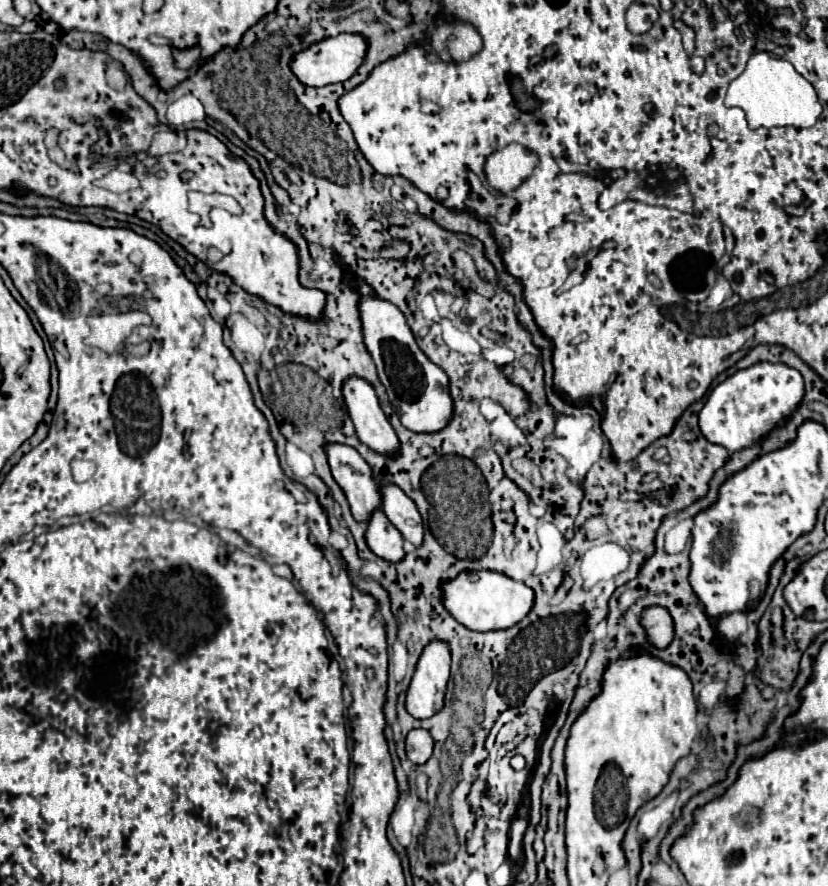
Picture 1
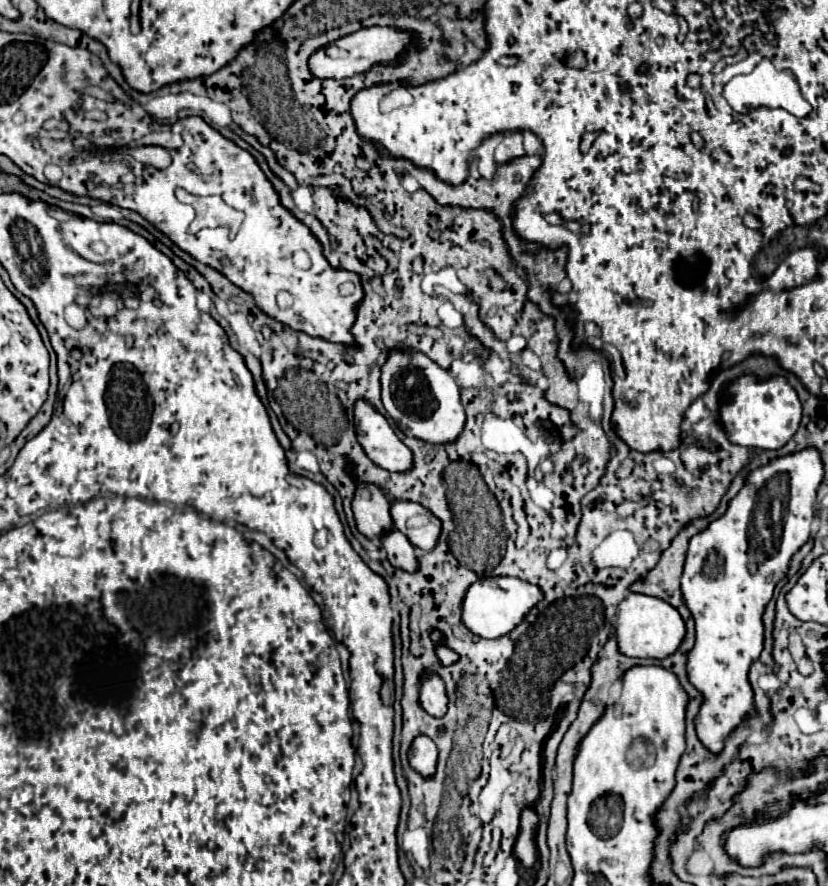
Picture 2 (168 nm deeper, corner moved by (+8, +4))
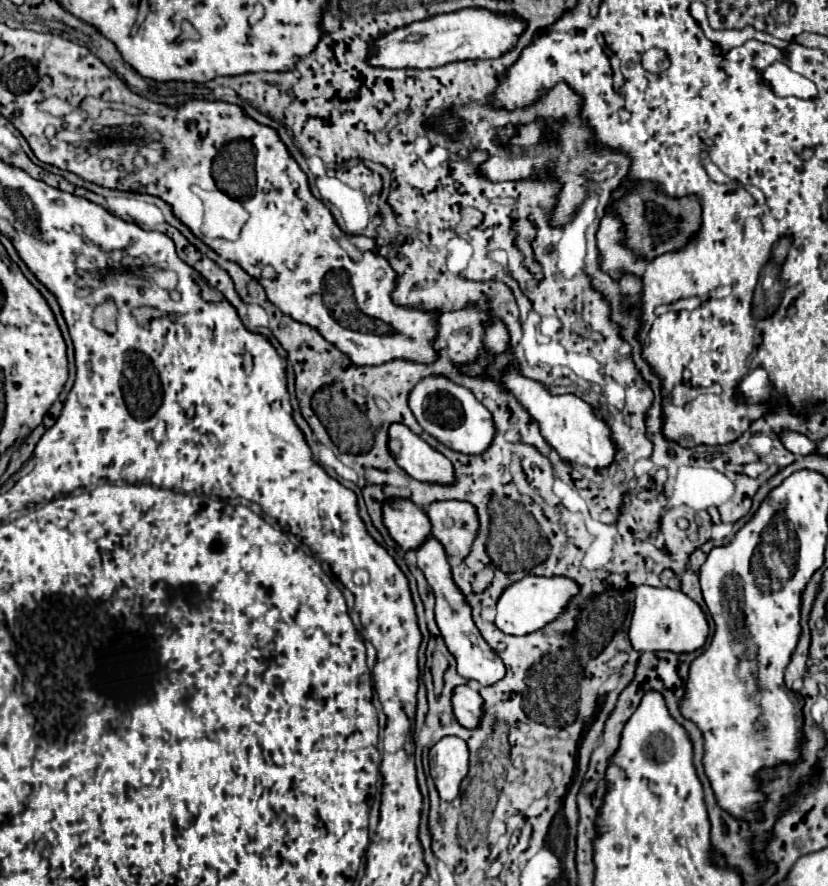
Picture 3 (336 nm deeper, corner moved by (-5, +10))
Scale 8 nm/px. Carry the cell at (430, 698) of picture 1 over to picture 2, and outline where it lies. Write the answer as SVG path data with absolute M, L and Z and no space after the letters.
M427 674L421 684L421 706L435 718L443 718L447 714L449 698L445 694L445 684L437 674Z

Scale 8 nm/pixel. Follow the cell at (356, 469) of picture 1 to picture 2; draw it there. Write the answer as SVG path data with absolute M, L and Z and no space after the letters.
M373 484L357 486L353 498L353 514L359 532L369 540L379 540L383 534L395 528L391 522L391 500Z

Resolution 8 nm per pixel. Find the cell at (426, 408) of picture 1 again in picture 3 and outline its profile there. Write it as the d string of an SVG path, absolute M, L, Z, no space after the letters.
M432 374L422 378L408 394L408 406L418 424L444 446L462 454L480 454L492 442L492 414L476 400L476 396L464 386L452 382L448 376Z

